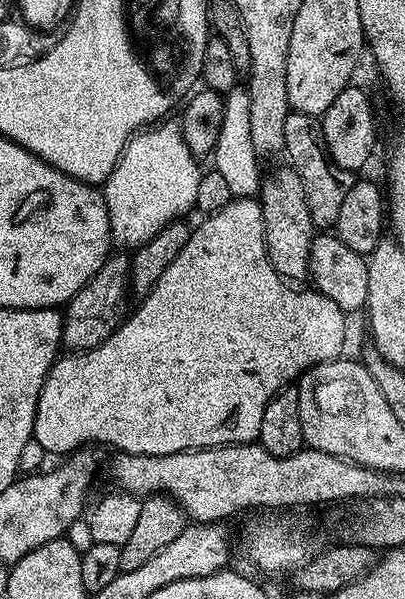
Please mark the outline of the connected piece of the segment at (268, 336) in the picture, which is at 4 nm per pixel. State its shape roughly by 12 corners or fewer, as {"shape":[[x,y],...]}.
{"shape":[[262,204],[191,229],[134,315],[51,366],[33,441],[254,442],[343,353]]}

